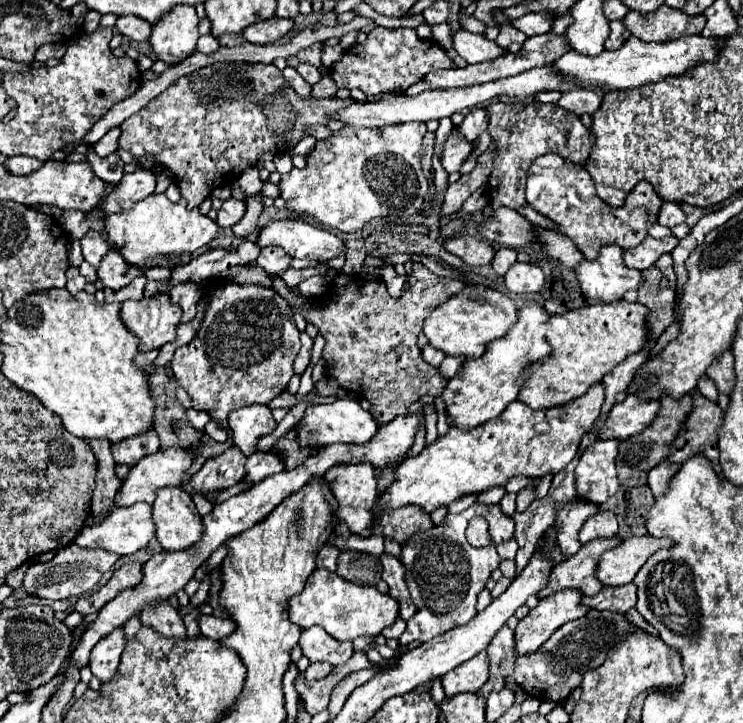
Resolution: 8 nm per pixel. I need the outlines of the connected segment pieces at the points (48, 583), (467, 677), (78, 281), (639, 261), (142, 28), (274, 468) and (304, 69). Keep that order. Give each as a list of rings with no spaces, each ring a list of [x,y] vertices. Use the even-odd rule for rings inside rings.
[[[70,544],[56,552],[56,556],[50,562],[38,562],[28,568],[24,576],[24,588],[26,592],[46,598],[46,600],[62,600],[72,596],[82,596],[84,592],[90,592],[96,588],[104,572],[108,572],[122,556],[106,552],[102,548],[80,548],[76,544]]]
[[[478,654],[476,658],[472,658],[472,662],[464,662],[464,666],[458,666],[456,670],[452,670],[452,674],[444,674],[442,676],[442,688],[446,692],[448,698],[462,694],[462,692],[470,692],[476,694],[482,684],[488,680],[488,654]]]
[[[70,266],[70,268],[66,270],[66,278],[68,278],[68,282],[66,282],[66,288],[70,290],[70,294],[76,295],[78,292],[80,292],[80,290],[84,290],[84,284],[86,284],[86,280],[80,276],[78,268]]]
[[[648,236],[640,246],[628,248],[628,250],[624,252],[626,266],[638,268],[638,270],[646,270],[646,268],[650,268],[662,254],[672,252],[676,244],[678,244],[678,238],[674,238],[674,236],[668,236],[668,238],[652,238],[652,236]]]
[[[120,16],[114,28],[128,40],[136,40],[136,42],[148,40],[150,32],[152,32],[152,24],[144,22],[142,18],[136,18],[136,16]]]
[[[256,452],[256,454],[248,456],[244,482],[254,486],[254,484],[262,482],[266,476],[278,474],[282,470],[284,470],[284,464],[280,462],[280,458],[276,454],[272,454],[272,452]]]
[[[298,64],[296,70],[298,70],[298,72],[302,74],[302,78],[304,78],[306,82],[310,82],[310,84],[318,84],[318,82],[322,80],[320,70],[318,70],[316,66],[312,66],[312,64]]]

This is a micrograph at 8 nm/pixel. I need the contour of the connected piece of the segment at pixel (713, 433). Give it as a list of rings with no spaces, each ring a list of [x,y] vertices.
[[[696,390],[692,392],[692,396],[694,410],[686,418],[680,436],[672,444],[670,460],[674,464],[684,464],[688,458],[702,454],[712,462],[716,474],[722,474],[722,468],[718,464],[718,428],[724,422],[724,414],[718,404],[712,404],[702,394],[696,394]]]

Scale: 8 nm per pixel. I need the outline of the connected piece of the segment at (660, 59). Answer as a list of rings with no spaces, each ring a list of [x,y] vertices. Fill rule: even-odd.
[[[696,34],[682,36],[678,40],[670,40],[664,44],[652,44],[642,42],[636,36],[630,36],[618,50],[604,50],[598,56],[584,56],[570,50],[554,64],[560,64],[560,70],[564,70],[564,74],[572,74],[572,78],[580,78],[580,82],[600,82],[600,86],[612,86],[612,90],[628,90],[650,82],[658,82],[668,76],[682,76],[686,70],[702,62],[716,62],[724,42],[724,38],[706,38],[702,34]]]

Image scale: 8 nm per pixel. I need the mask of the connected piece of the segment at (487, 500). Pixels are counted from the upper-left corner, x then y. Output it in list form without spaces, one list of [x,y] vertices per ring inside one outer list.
[[[488,490],[484,494],[478,494],[478,502],[484,504],[484,506],[490,506],[490,504],[498,504],[502,498],[504,498],[506,490]]]

